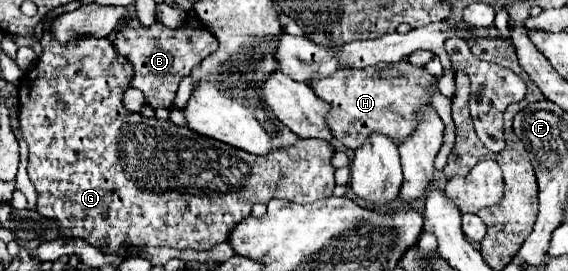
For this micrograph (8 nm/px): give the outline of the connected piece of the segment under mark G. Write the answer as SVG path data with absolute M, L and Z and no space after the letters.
M49 16L43 20L43 38L39 40L43 46L41 56L37 58L37 64L29 76L25 76L23 84L19 82L19 120L21 120L21 132L23 140L29 146L29 164L27 174L37 190L37 212L59 220L59 228L63 236L67 238L85 238L93 246L103 246L107 252L117 252L121 244L135 246L135 248L149 248L149 246L171 246L177 250L211 250L213 246L227 242L231 230L245 220L251 214L251 206L261 202L267 204L271 198L283 198L297 204L315 202L319 198L327 198L333 194L335 188L335 168L331 166L331 156L335 148L325 140L299 140L289 150L277 150L267 156L255 156L249 152L243 152L239 148L231 148L229 144L223 144L219 140L211 140L207 136L201 136L189 128L175 126L171 120L159 120L159 118L145 118L143 114L127 112L123 106L123 94L131 88L133 78L133 66L127 62L127 58L119 56L113 42L109 38L75 38L75 42L67 42L67 46L55 42L55 36L51 34L51 22L55 16Z

